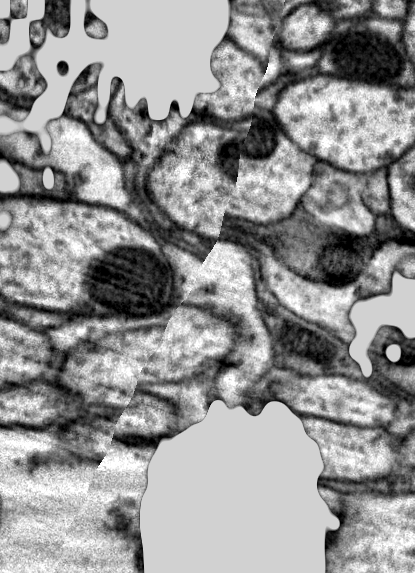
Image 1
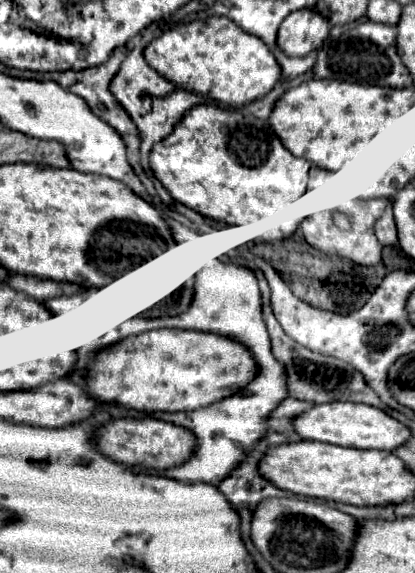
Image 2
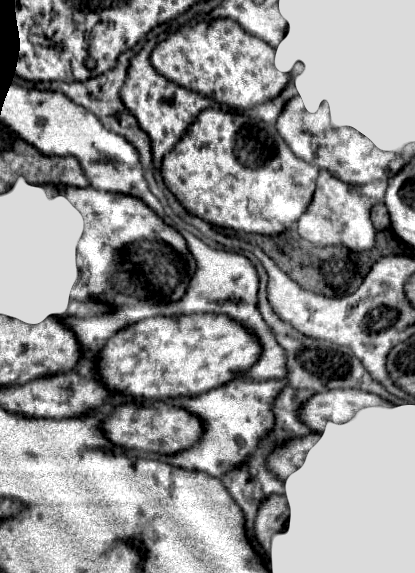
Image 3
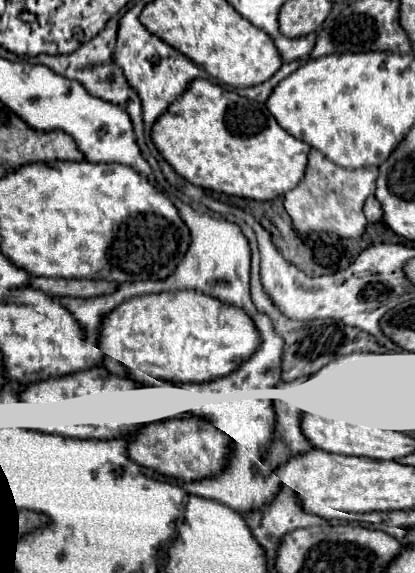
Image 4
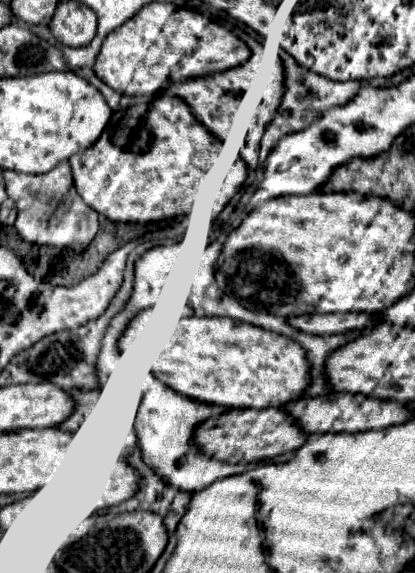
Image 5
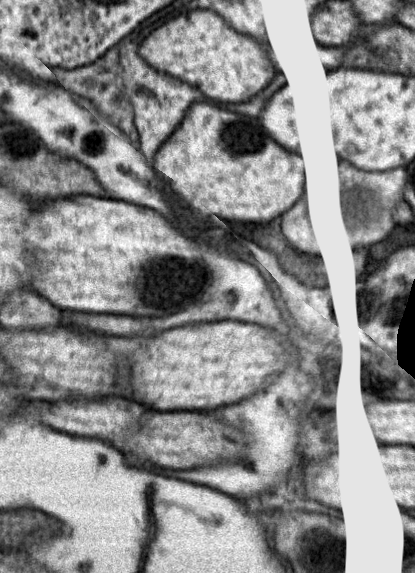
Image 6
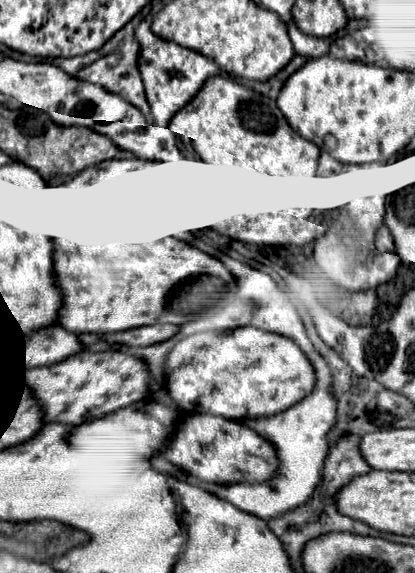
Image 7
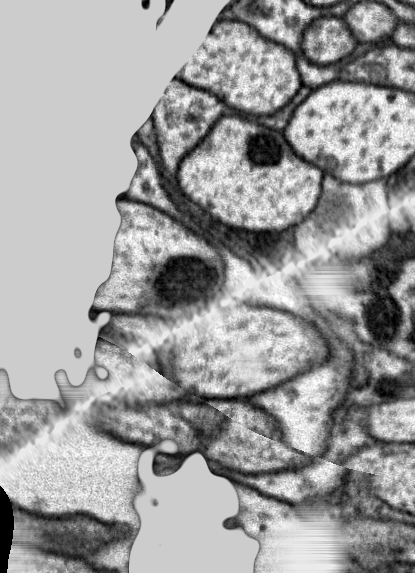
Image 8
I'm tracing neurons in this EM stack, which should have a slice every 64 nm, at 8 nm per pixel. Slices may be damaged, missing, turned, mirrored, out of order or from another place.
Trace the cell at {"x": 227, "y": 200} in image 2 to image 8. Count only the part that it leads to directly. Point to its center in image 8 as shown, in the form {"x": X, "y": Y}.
{"x": 245, "y": 174}

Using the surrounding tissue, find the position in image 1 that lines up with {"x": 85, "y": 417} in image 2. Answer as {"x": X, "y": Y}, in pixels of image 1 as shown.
{"x": 73, "y": 418}

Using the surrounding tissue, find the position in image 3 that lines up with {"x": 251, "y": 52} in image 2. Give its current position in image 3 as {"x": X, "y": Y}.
{"x": 253, "y": 56}

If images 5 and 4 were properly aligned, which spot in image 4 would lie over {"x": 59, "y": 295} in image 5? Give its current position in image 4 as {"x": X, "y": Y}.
{"x": 325, "y": 283}

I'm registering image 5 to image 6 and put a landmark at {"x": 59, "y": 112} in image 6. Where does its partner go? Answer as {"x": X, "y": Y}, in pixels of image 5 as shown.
{"x": 368, "y": 108}

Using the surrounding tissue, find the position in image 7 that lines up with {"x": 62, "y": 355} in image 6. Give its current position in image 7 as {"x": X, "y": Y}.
{"x": 77, "y": 378}

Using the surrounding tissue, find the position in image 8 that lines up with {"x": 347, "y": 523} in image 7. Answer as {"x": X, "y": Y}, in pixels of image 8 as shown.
{"x": 366, "y": 504}

